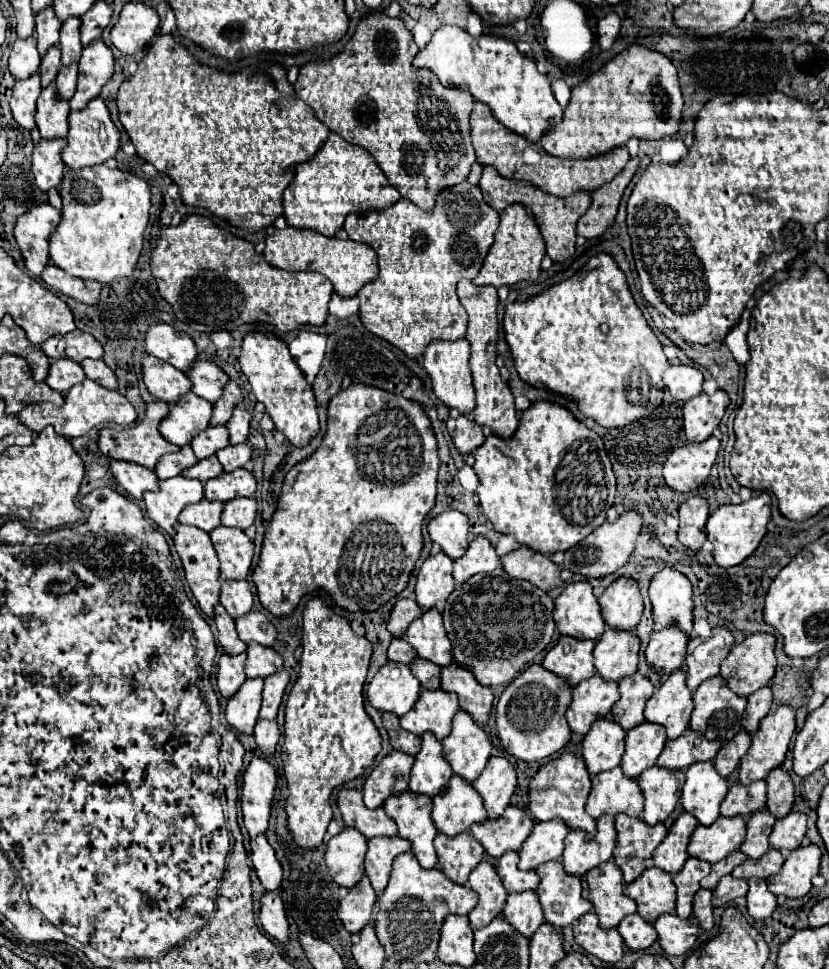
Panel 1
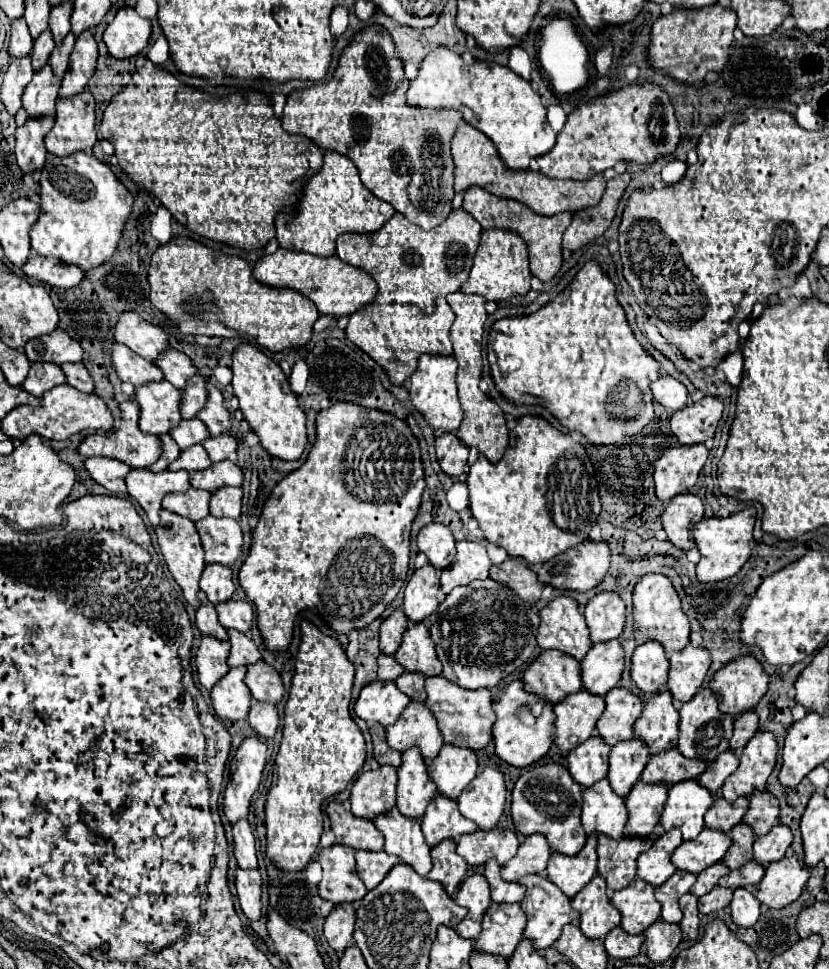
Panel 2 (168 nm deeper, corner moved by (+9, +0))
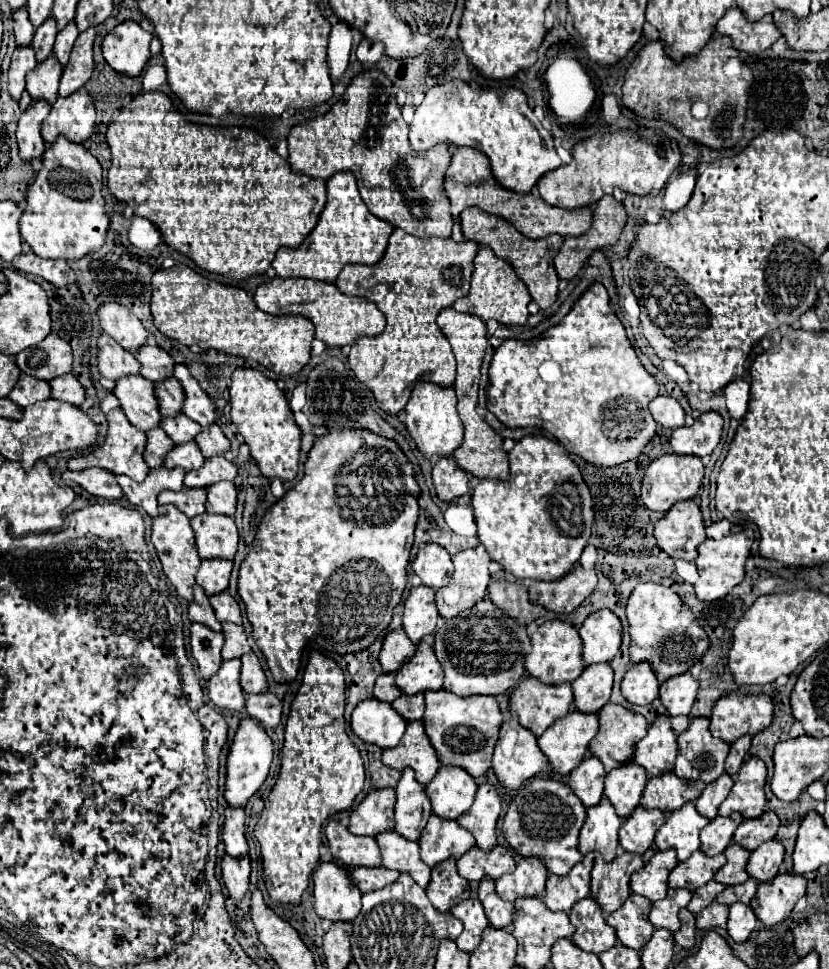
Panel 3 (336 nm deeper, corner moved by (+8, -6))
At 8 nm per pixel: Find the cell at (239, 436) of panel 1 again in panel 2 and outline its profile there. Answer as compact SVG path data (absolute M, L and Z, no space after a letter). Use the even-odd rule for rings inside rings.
M209 384L207 388L209 388L209 400L207 400L207 406L199 412L199 420L205 422L211 436L221 436L231 428L231 414L223 406L221 392L213 384Z

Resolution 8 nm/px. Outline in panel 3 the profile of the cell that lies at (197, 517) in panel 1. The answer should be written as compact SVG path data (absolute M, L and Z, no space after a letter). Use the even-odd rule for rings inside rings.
M182 488L182 490L162 490L158 494L158 504L174 504L188 518L204 512L206 490L204 488Z

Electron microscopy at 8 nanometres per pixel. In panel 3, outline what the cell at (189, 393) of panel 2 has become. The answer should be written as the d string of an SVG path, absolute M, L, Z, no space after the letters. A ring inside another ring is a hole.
M176 378L162 380L162 384L154 384L154 394L158 396L158 410L162 416L178 416L182 402L184 402L184 390Z

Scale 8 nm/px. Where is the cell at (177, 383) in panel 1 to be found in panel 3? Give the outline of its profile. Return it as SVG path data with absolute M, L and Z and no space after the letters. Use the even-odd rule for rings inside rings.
M100 334L98 340L98 370L110 380L118 380L124 374L138 374L140 364L132 352L126 352L106 334Z

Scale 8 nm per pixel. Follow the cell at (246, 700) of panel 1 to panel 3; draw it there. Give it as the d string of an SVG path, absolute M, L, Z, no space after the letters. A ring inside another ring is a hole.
M224 660L218 672L206 682L208 698L214 706L224 710L242 710L244 708L244 692L240 688L240 660Z

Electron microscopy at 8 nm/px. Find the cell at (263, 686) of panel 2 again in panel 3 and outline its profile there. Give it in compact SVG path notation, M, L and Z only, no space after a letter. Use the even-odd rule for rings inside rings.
M248 652L240 660L242 660L242 670L240 670L240 686L242 686L242 690L246 694L268 692L266 676L264 676L264 670L262 670L256 654L254 652Z

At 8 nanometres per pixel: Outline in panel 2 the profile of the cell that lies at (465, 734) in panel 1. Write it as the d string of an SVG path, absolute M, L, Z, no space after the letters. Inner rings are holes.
M445 744L429 764L429 776L441 794L457 800L461 790L475 778L477 768L477 754L473 750Z

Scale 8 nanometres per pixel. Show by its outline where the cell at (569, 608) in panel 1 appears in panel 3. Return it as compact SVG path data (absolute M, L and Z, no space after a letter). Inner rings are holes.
M548 620L542 626L538 626L538 630L532 634L532 650L526 654L526 672L532 678L538 678L544 684L564 684L564 682L572 682L582 670L584 670L584 662L582 662L582 640L576 632L576 628L568 622L562 620Z

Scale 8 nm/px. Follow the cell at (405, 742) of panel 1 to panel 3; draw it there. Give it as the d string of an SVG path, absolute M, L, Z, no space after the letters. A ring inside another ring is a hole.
M366 746L368 750L368 766L370 766L370 778L374 782L374 788L396 788L398 780L400 780L400 772L386 768L380 760L382 750L378 746Z

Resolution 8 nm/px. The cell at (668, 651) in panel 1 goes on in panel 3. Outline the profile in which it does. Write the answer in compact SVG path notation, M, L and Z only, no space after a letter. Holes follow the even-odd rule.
M638 662L638 664L632 664L628 668L628 672L622 678L622 686L620 688L622 688L622 696L630 704L648 706L658 696L660 684L658 684L650 664Z

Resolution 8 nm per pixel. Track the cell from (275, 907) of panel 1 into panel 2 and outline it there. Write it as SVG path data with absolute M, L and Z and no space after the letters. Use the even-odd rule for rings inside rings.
M237 870L235 876L241 910L253 922L261 918L261 876L257 870Z

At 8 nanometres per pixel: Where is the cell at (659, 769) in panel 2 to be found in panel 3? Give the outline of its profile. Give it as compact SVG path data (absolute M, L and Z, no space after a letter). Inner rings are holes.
M662 774L648 780L648 786L644 788L642 796L642 808L646 810L658 808L668 814L686 802L694 802L704 788L706 784L700 784L698 780L692 782L692 780L682 780L676 774L666 774L666 776Z

